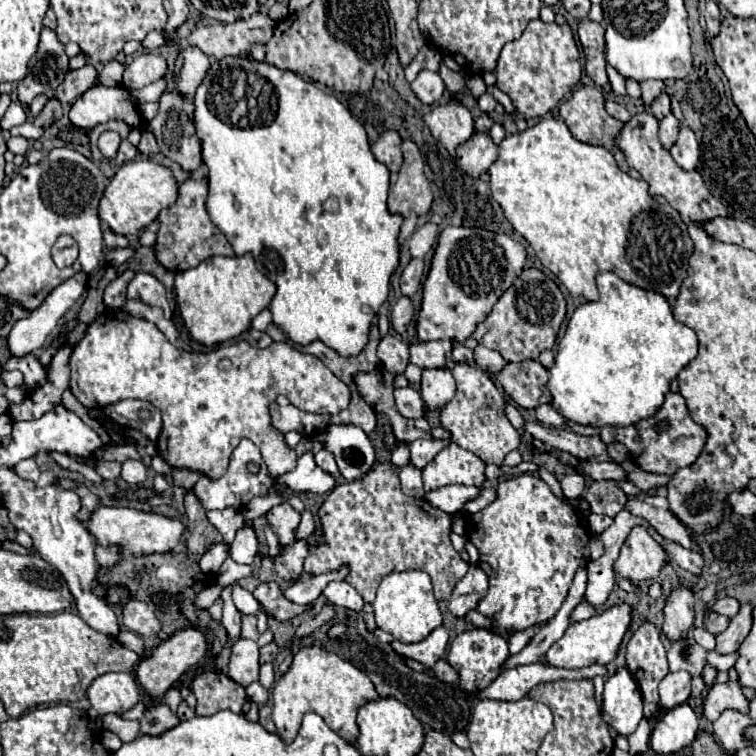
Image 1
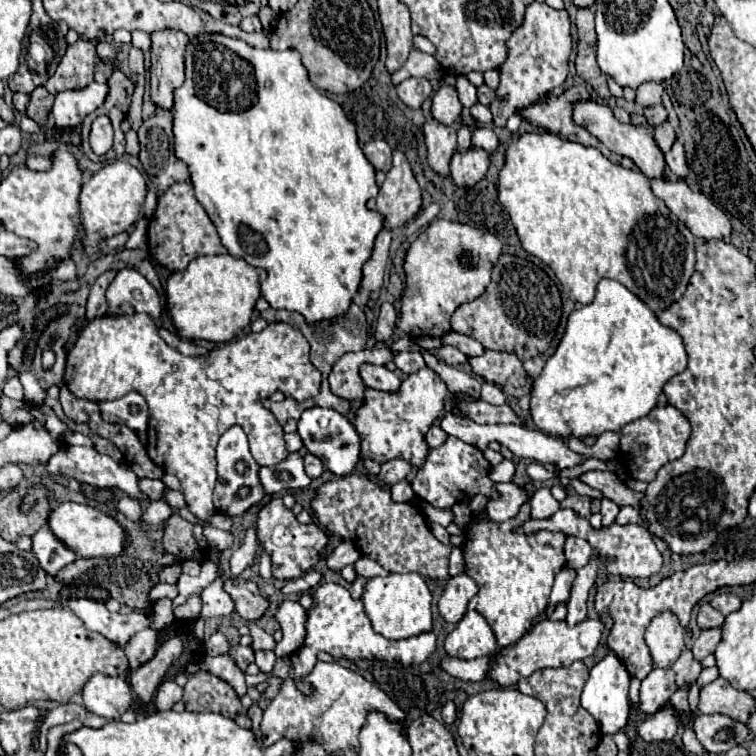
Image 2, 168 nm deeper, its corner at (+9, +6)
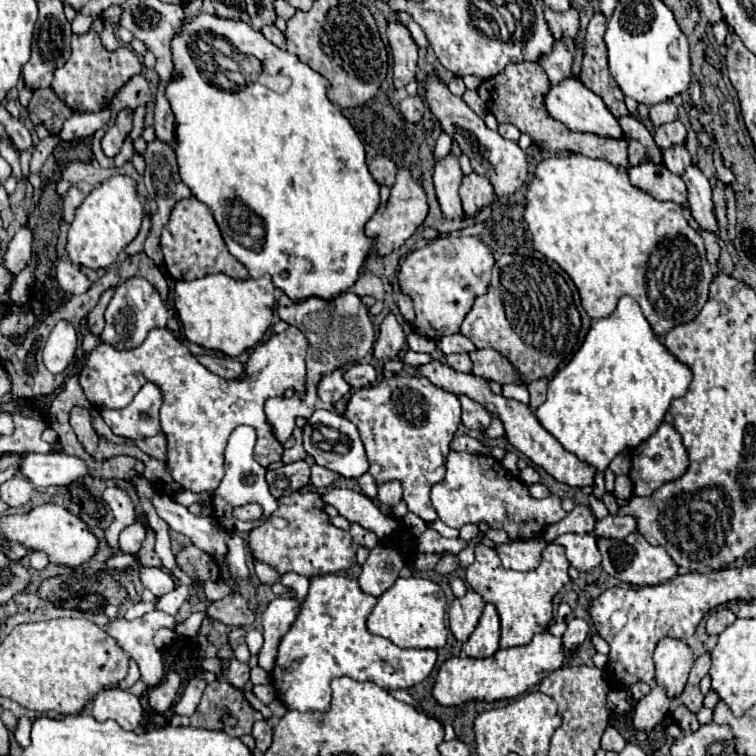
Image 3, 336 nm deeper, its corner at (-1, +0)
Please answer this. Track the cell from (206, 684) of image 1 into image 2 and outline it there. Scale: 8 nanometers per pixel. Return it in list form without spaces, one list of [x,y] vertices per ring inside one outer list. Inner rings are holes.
[[[198,670],[188,676],[184,686],[184,704],[190,712],[210,710],[224,714],[226,718],[236,718],[244,712],[234,688],[206,670]]]

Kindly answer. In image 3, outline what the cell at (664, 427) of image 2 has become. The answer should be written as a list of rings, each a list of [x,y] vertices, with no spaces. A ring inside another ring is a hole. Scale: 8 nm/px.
[[[666,422],[634,450],[634,458],[636,460],[630,470],[630,480],[634,482],[634,492],[632,492],[634,496],[650,496],[662,484],[680,478],[688,468],[688,454],[682,444],[682,436],[676,432],[672,424]]]

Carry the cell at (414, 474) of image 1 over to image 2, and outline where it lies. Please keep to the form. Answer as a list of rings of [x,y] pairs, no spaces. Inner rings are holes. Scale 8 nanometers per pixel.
[[[400,480],[398,484],[390,486],[390,492],[392,492],[392,500],[394,502],[410,502],[416,496],[408,480]]]

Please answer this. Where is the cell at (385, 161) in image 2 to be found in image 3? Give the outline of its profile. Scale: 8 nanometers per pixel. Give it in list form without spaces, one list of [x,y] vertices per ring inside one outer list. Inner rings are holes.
[[[378,156],[374,160],[368,162],[368,170],[372,174],[372,178],[380,184],[380,186],[392,186],[394,184],[394,176],[396,176],[396,164],[390,158]]]

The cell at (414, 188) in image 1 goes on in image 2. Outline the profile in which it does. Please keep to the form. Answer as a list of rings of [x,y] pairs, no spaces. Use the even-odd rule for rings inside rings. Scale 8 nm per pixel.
[[[394,150],[392,168],[386,174],[386,180],[380,186],[380,194],[376,198],[376,212],[380,212],[386,218],[384,228],[400,228],[400,226],[404,226],[408,220],[412,220],[418,214],[420,206],[422,206],[422,190],[420,190],[414,174],[412,174],[412,168],[410,168],[404,152]]]

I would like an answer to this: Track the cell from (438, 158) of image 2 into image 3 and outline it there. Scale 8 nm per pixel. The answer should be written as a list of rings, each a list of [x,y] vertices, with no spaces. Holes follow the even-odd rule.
[[[448,154],[444,160],[440,160],[434,166],[434,190],[436,190],[436,198],[440,202],[442,208],[442,218],[454,220],[462,214],[462,206],[460,206],[460,196],[458,196],[458,186],[462,182],[462,170],[458,164],[458,158],[454,158],[452,154]]]

